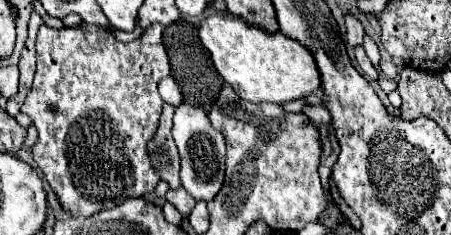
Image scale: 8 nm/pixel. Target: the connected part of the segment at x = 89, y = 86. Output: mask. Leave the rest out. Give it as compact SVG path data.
M87 23L63 29L41 25L37 33L37 71L31 93L21 105L21 113L33 119L39 133L33 145L33 159L55 191L63 211L73 217L91 217L129 197L143 197L159 183L159 175L149 163L147 141L155 133L163 109L157 85L169 75L169 57L161 33L161 25L151 25L143 37L131 43L121 43L109 29Z

